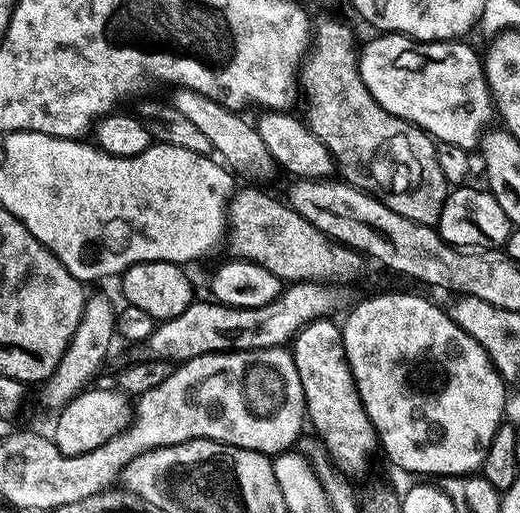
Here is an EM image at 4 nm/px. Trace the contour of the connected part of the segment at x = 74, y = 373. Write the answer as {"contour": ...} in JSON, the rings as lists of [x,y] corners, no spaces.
{"contour":[[[88,294],[87,304],[83,307],[81,321],[77,321],[77,329],[73,329],[73,337],[53,373],[46,383],[42,384],[43,403],[47,407],[61,409],[66,403],[71,403],[85,390],[87,383],[102,367],[111,351],[111,342],[116,342],[115,316],[116,304],[111,304],[103,295]]]}

